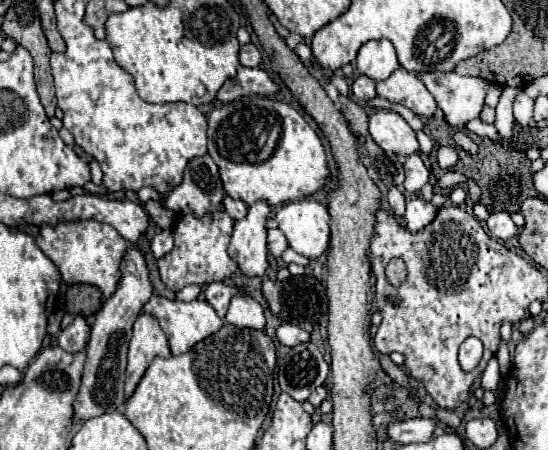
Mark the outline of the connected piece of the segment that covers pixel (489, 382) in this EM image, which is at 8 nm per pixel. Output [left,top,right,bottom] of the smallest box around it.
[482,357,500,391]

